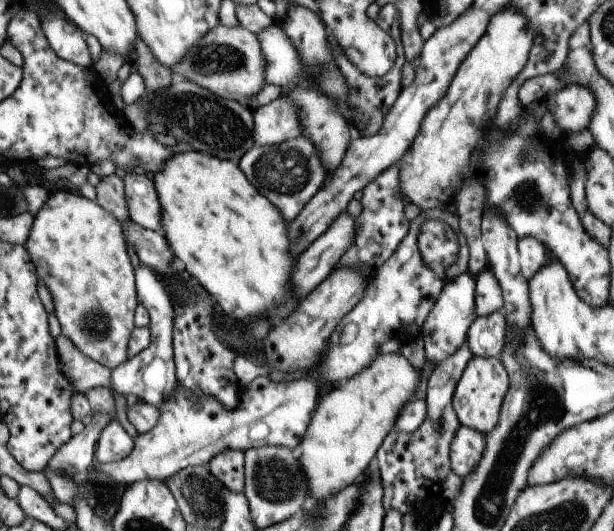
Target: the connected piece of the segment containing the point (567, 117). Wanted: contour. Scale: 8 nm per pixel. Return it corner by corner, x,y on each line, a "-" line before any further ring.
567,84
548,95
545,99
546,111
551,113
559,127
579,132
588,129
590,117
596,103
588,87

